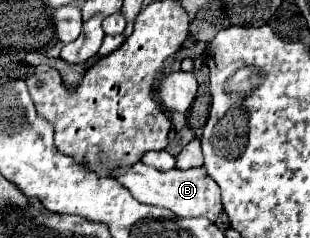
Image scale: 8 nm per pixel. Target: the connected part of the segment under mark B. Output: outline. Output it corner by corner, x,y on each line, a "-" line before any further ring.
136,162
130,168
118,168
114,170
116,180
128,188
138,202
152,204
152,206
162,206
172,210
174,214
182,218
208,218
216,220
222,212
222,200
220,200
220,190
218,184
206,174
206,168
194,168
194,170
170,170
170,172
160,172
152,166
146,166
144,162

